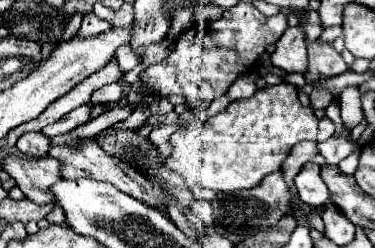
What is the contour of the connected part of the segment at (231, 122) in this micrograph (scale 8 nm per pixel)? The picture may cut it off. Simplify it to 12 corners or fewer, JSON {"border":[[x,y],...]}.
{"border":[[267,85],[171,137],[173,169],[213,191],[253,189],[317,117]]}

